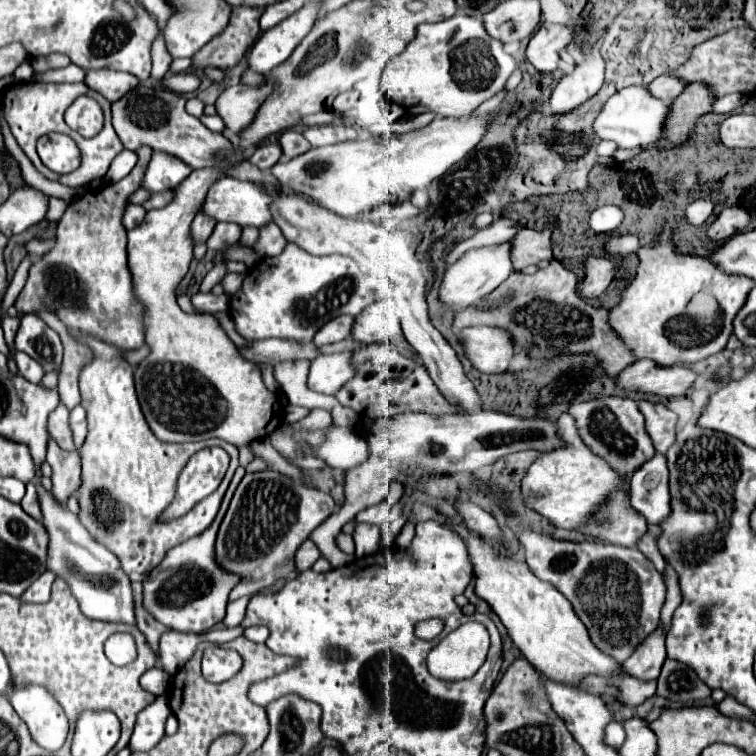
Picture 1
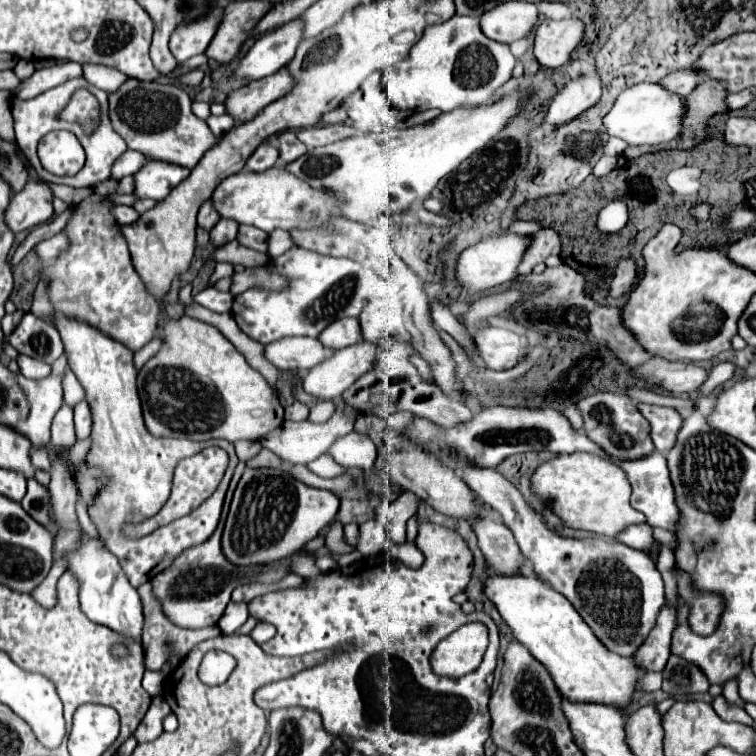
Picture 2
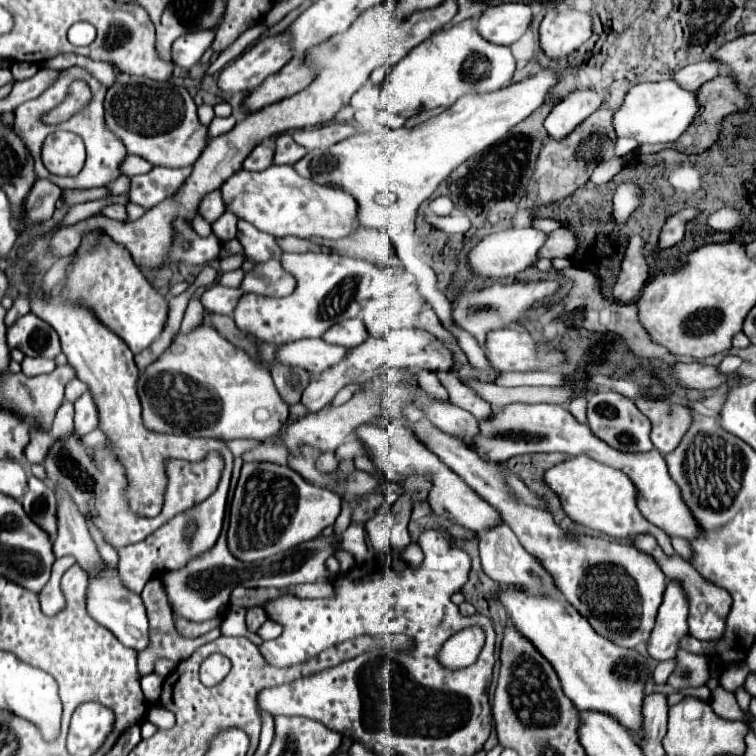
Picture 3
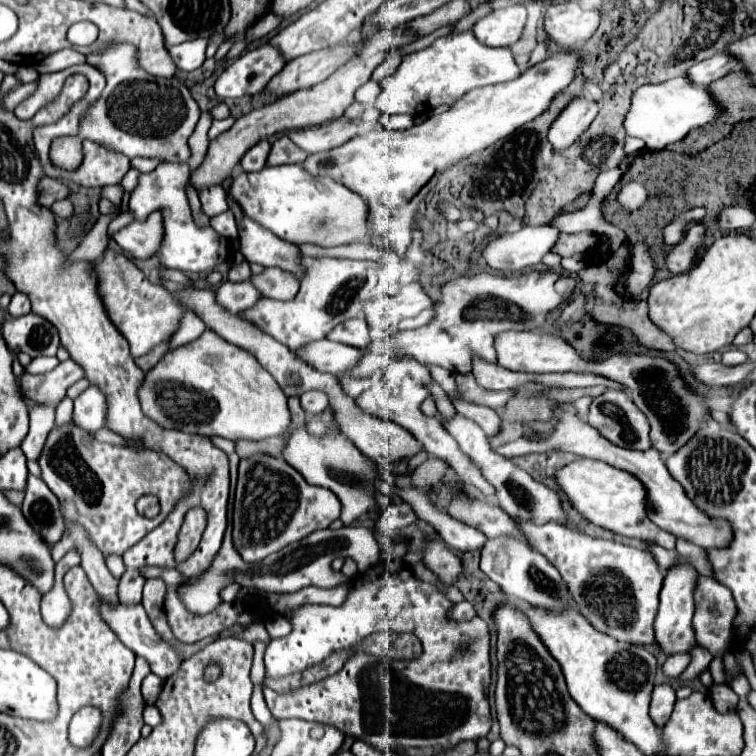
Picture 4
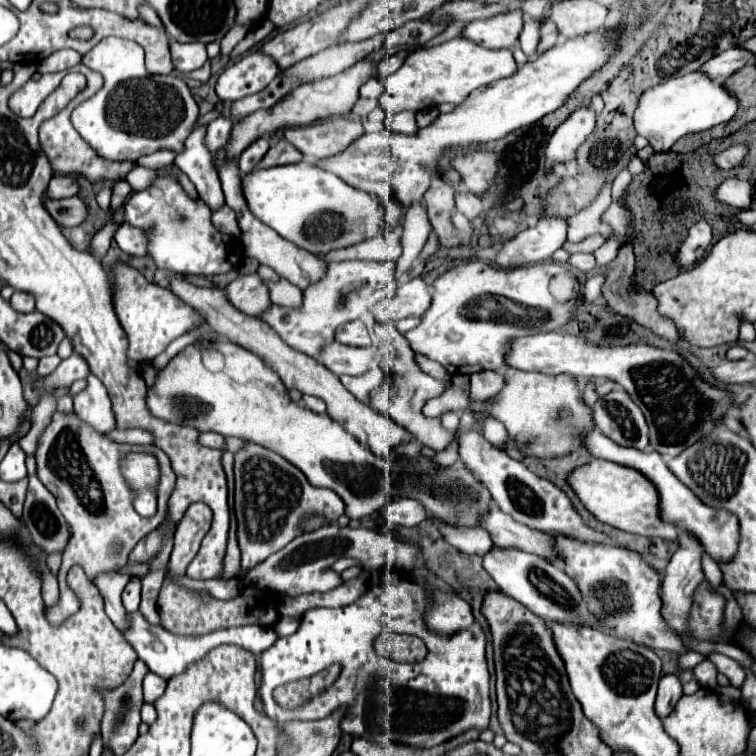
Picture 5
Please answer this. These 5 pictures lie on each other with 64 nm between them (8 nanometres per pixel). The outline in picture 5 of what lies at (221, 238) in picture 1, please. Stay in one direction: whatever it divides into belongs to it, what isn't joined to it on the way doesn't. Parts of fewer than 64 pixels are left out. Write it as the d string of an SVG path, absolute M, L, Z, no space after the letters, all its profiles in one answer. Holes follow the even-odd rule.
M228 206L212 212L212 224L214 224L216 230L220 230L222 234L228 234L228 236L234 236L234 238L240 236L240 228L238 228L238 222L236 222L236 214L234 214L234 210L228 208Z

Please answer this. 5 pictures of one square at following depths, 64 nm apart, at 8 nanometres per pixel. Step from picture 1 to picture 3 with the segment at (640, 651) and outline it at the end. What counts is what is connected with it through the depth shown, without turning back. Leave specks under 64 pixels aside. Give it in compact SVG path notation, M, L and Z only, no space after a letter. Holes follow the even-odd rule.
M668 582L656 626L648 640L648 656L664 662L676 656L678 642L688 634L688 600L678 582Z

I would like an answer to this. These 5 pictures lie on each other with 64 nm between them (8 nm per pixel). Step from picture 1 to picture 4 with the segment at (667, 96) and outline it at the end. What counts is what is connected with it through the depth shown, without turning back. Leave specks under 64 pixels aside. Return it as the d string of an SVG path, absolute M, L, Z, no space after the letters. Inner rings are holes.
M720 52L720 54L712 56L700 64L694 64L686 72L686 78L696 86L708 86L716 78L722 78L722 76L726 76L726 72L732 72L738 68L740 68L740 64L734 58L730 58L730 54Z

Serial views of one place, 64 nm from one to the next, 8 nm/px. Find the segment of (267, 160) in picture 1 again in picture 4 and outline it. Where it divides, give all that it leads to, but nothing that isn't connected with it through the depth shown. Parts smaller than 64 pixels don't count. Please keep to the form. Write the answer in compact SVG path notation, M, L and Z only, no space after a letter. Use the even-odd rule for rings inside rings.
M268 140L258 142L254 148L250 148L250 150L244 154L244 158L242 158L242 162L240 162L242 170L246 170L246 172L262 170L262 168L266 166L268 154L270 154L270 142L268 142Z

